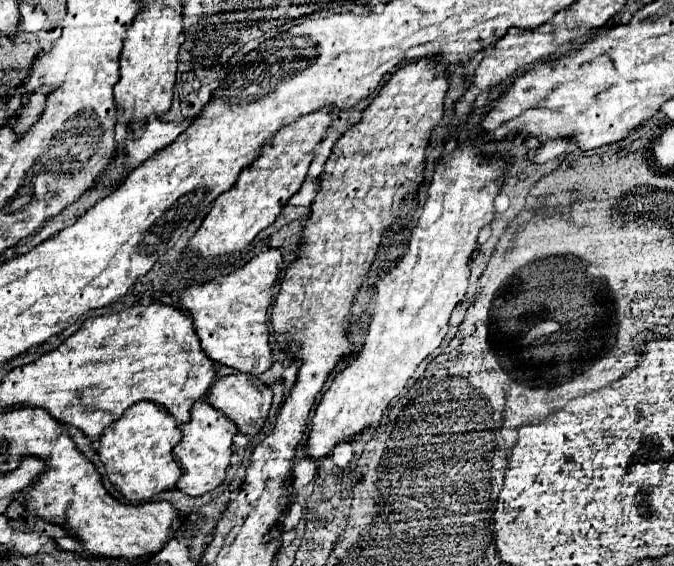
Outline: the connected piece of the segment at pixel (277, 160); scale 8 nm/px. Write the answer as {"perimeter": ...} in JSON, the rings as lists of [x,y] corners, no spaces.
{"perimeter":[[[320,108],[318,112],[302,116],[298,122],[282,128],[274,140],[264,145],[260,156],[242,170],[234,188],[216,198],[214,208],[204,218],[198,232],[190,238],[188,250],[198,252],[204,258],[214,258],[220,254],[232,256],[248,246],[260,230],[268,228],[276,220],[288,198],[300,190],[314,158],[314,148],[318,142],[322,142],[330,124],[332,108]]]}

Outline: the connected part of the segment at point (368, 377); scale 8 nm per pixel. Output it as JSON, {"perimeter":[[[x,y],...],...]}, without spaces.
{"perimeter":[[[470,142],[460,144],[454,152],[446,154],[436,162],[434,180],[430,182],[428,200],[422,208],[420,220],[412,230],[400,234],[404,236],[404,240],[408,240],[406,252],[396,262],[396,266],[380,278],[380,282],[376,284],[376,294],[368,304],[370,326],[364,342],[364,350],[352,358],[352,364],[348,364],[342,372],[336,374],[330,390],[324,394],[324,398],[320,400],[314,412],[312,428],[306,444],[306,454],[310,458],[316,460],[326,458],[332,452],[332,448],[342,440],[354,438],[366,426],[368,428],[378,426],[390,400],[404,390],[416,366],[440,346],[440,342],[448,332],[448,320],[454,306],[464,300],[468,288],[468,276],[470,276],[470,266],[468,266],[470,254],[478,248],[478,232],[484,226],[492,224],[494,220],[496,214],[494,198],[498,196],[502,182],[504,182],[504,162],[496,158],[480,158]]]}

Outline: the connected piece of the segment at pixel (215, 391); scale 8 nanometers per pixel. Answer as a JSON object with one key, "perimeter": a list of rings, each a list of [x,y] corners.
{"perimeter":[[[230,374],[224,378],[218,378],[214,382],[214,386],[208,390],[206,394],[206,402],[214,408],[218,408],[220,412],[224,412],[226,418],[230,418],[238,430],[246,436],[256,436],[262,428],[262,424],[268,418],[268,410],[272,406],[272,390],[256,376],[250,374]]]}

